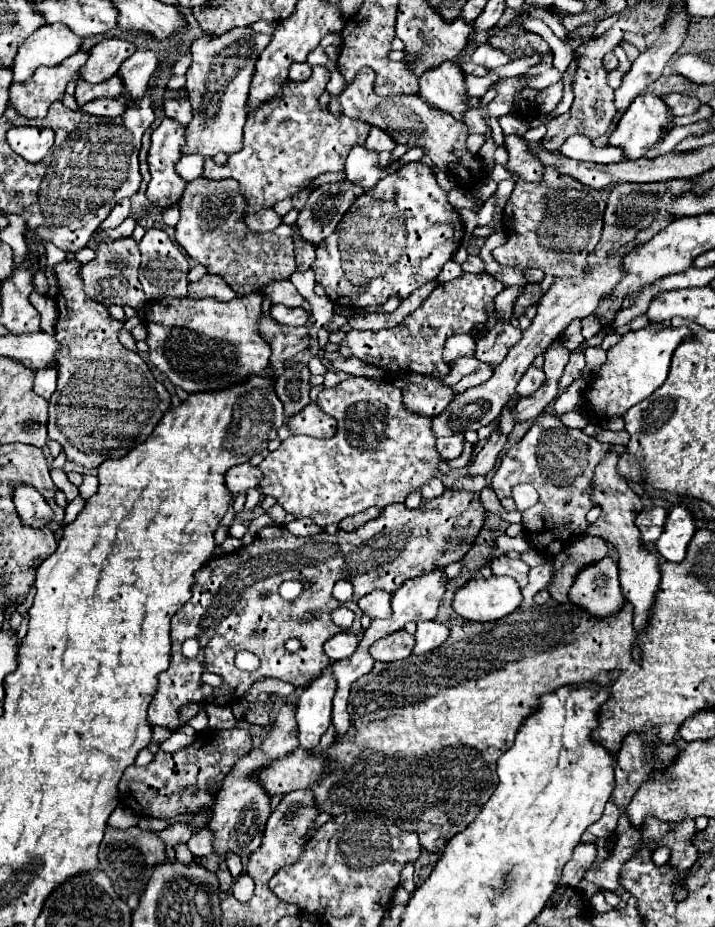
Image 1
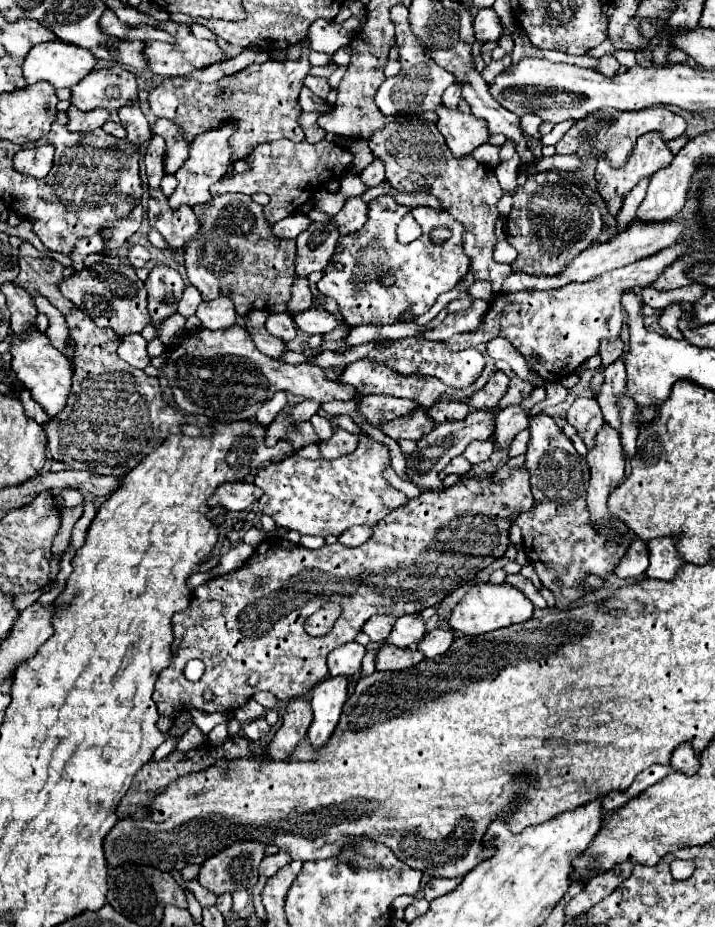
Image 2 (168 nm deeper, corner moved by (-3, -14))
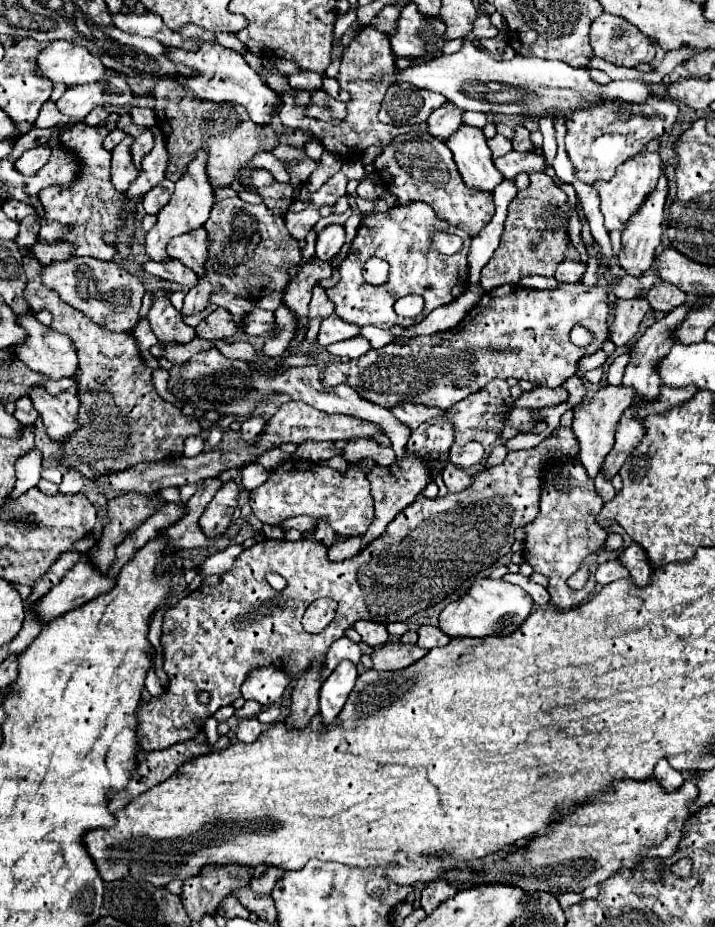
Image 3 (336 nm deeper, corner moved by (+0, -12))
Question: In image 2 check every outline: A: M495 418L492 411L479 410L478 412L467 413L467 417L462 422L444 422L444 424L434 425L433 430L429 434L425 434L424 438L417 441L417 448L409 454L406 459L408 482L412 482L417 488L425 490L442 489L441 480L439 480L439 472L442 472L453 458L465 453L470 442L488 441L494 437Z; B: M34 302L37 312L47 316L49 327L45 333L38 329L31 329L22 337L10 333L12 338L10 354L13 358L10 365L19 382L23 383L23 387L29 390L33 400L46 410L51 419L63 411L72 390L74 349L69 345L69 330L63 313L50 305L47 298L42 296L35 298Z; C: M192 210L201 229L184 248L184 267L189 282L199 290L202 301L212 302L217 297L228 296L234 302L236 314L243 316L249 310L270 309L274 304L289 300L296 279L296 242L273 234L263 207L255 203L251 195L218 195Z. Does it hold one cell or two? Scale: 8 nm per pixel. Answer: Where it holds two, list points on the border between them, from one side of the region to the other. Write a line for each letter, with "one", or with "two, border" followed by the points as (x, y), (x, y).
A: one
B: two, border (45, 333), (46, 338), (64, 355), (72, 366)
C: one

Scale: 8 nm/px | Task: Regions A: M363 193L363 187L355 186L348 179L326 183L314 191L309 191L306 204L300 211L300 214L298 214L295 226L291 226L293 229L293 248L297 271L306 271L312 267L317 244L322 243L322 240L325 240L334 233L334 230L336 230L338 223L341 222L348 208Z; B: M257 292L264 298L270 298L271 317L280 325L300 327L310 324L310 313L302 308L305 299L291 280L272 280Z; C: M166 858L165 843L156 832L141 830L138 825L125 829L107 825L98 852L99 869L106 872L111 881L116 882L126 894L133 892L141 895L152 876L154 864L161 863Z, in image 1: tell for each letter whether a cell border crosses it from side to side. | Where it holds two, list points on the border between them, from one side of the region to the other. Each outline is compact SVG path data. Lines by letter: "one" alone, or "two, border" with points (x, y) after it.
A: two, border (294, 226), (302, 238), (316, 245)
B: two, border (272, 305), (274, 303), (282, 303), (288, 306), (301, 306)
C: one

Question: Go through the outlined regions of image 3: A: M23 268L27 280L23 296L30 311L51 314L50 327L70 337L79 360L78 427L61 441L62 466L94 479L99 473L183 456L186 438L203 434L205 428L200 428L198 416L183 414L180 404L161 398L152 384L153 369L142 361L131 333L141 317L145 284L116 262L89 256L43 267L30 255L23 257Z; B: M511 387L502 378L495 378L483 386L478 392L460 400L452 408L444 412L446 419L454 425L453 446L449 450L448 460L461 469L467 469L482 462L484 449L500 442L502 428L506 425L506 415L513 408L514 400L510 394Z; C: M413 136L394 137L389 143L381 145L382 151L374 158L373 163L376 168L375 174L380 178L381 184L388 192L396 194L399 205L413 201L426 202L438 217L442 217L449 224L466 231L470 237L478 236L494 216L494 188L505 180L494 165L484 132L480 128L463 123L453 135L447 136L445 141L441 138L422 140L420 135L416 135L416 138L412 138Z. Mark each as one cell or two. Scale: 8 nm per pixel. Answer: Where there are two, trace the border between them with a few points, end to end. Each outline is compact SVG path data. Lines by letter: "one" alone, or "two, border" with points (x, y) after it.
A: two, border (42, 266), (41, 281), (70, 306), (109, 331), (130, 333)
B: two, border (454, 443), (462, 444), (475, 439), (485, 447)
C: two, border (445, 141), (463, 182), (468, 187), (492, 192)

